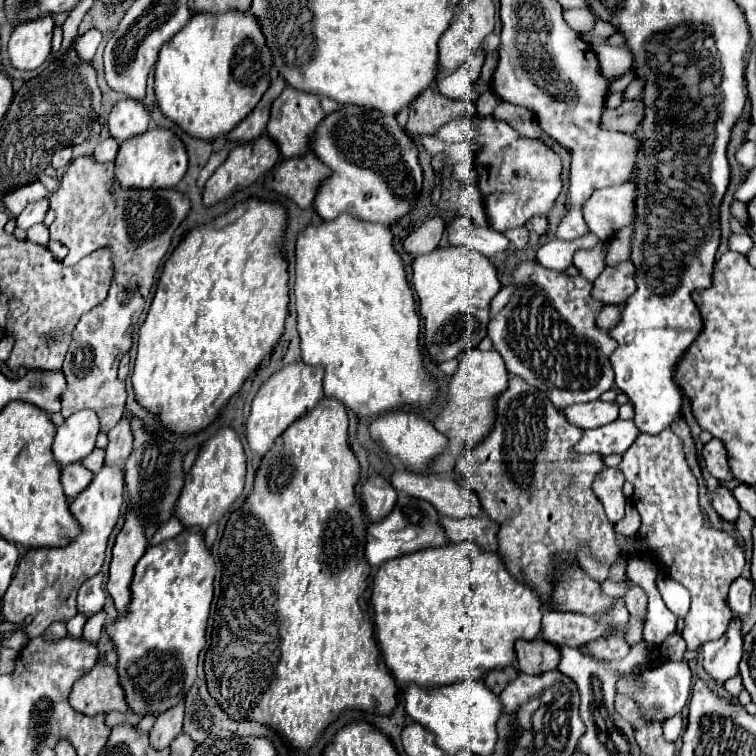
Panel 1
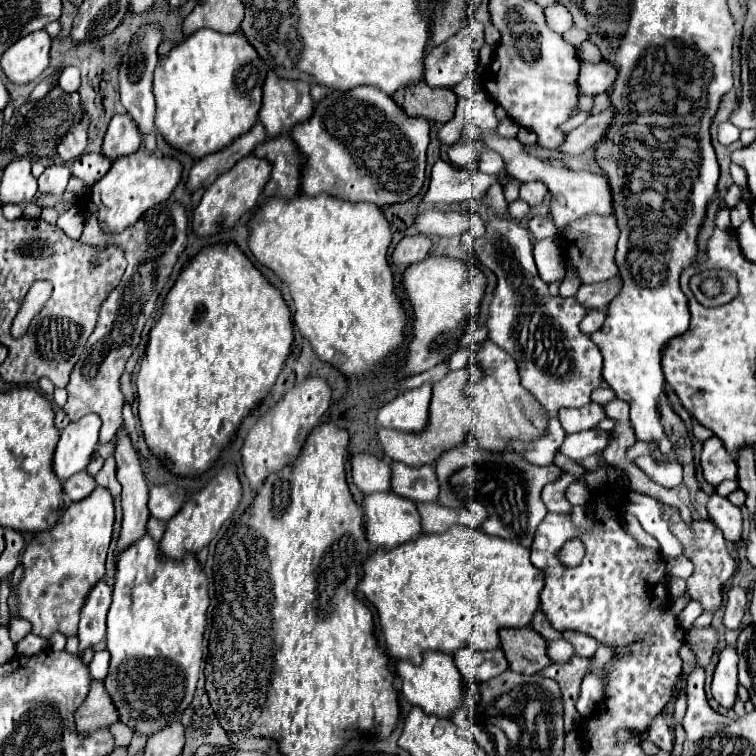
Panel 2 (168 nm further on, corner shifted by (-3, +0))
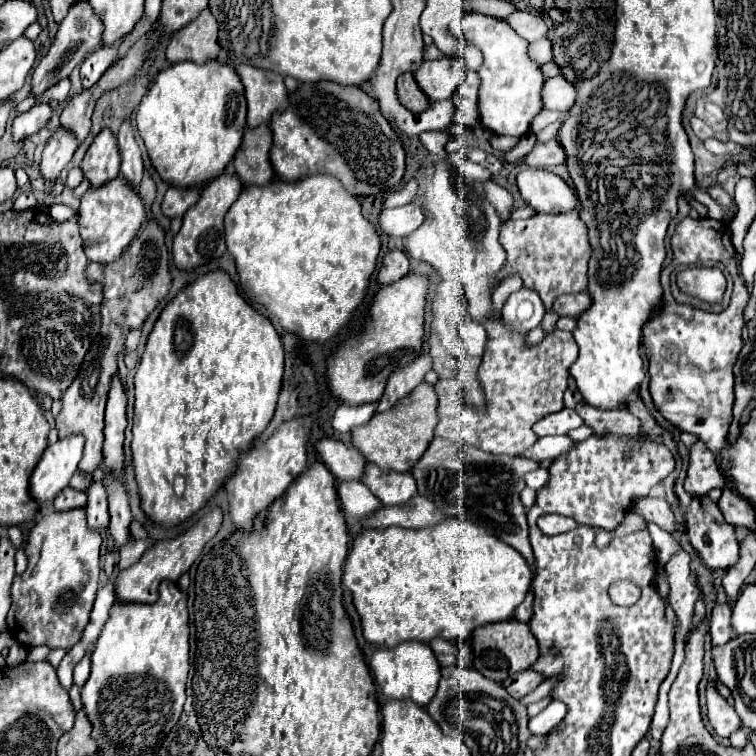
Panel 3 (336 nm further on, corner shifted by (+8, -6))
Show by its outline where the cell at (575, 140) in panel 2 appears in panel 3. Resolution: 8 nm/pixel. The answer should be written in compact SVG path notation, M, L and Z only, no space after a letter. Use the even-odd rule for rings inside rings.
M551 138L549 142L537 144L525 156L525 164L531 168L547 168L547 166L555 166L555 164L565 164L565 160L567 160L567 154L557 138Z

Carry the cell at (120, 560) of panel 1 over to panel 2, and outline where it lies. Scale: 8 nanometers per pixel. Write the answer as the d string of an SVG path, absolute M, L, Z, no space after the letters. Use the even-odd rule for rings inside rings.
M122 426L116 434L116 450L114 450L114 458L116 458L116 476L118 482L122 484L122 532L120 532L120 540L118 540L118 548L116 548L116 556L130 546L132 542L136 542L138 538L142 538L146 534L146 522L150 518L148 512L148 484L144 480L144 472L142 472L142 464L140 464L140 456L132 446L130 434L126 432L126 428Z

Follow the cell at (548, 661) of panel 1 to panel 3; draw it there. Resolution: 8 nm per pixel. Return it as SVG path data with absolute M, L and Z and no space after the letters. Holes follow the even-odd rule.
M517 620L481 626L481 630L477 630L477 634L473 634L473 638L471 638L471 648L473 648L473 656L475 656L475 660L473 660L475 670L495 682L503 682L505 678L509 678L515 672L529 670L539 658L539 646L537 646L535 636L531 634L527 624L521 624Z

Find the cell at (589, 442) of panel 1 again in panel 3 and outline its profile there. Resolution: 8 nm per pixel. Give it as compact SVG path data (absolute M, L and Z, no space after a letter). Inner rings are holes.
M553 436L553 438L539 438L531 450L527 450L523 456L531 458L535 462L541 462L545 458L559 458L575 448L575 442L569 436Z

